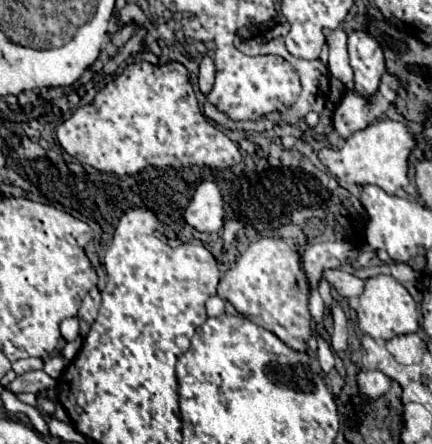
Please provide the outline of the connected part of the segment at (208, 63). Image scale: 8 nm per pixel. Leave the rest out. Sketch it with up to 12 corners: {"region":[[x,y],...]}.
{"region":[[202,57],[198,81],[208,93],[214,85],[214,61]]}

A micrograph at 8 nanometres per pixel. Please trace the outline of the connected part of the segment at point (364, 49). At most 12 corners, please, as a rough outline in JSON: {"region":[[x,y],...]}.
{"region":[[366,31],[348,35],[354,85],[374,95],[384,75],[380,43]]}

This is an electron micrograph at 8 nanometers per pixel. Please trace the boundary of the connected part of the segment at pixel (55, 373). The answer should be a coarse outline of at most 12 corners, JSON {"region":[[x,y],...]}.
{"region":[[56,355],[44,363],[44,371],[58,379],[66,359]]}

